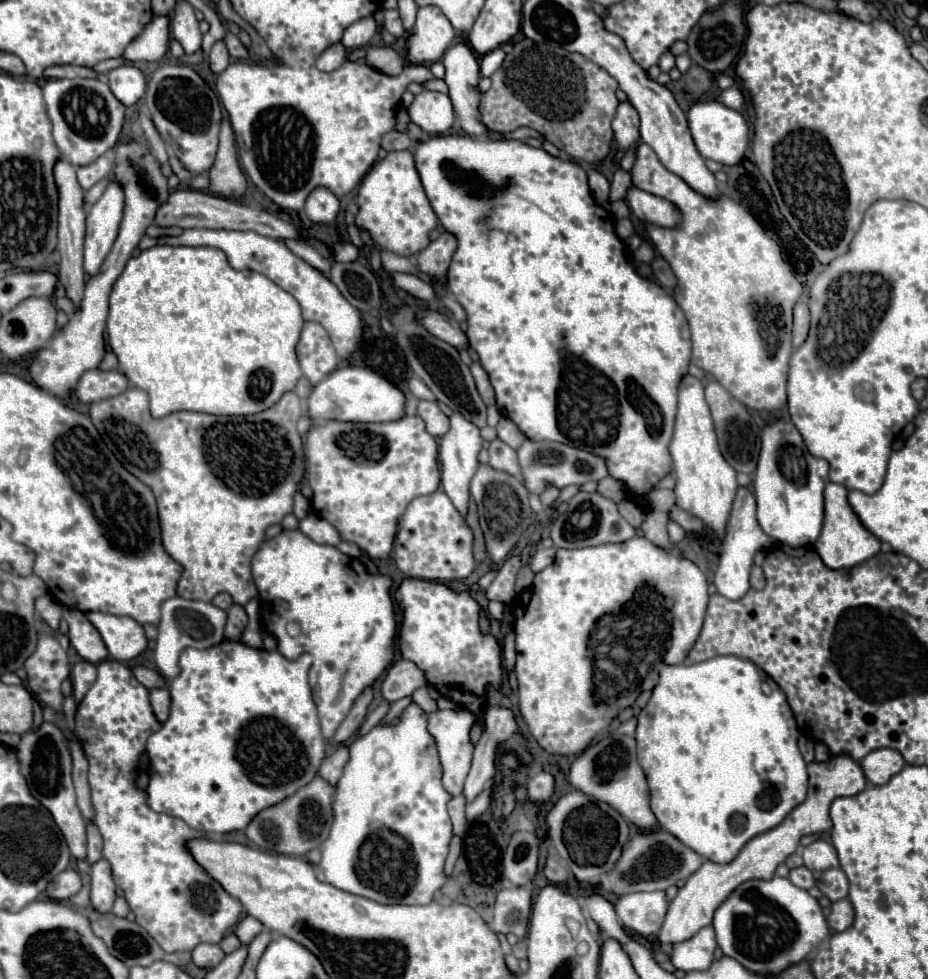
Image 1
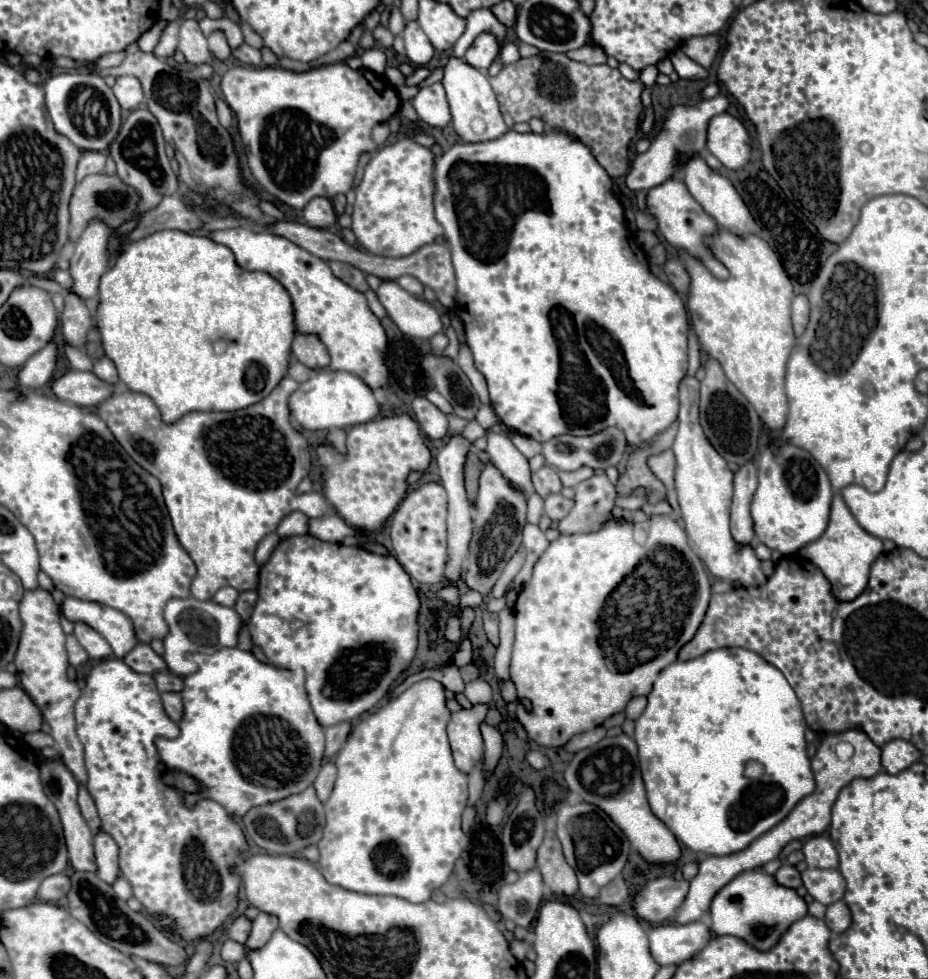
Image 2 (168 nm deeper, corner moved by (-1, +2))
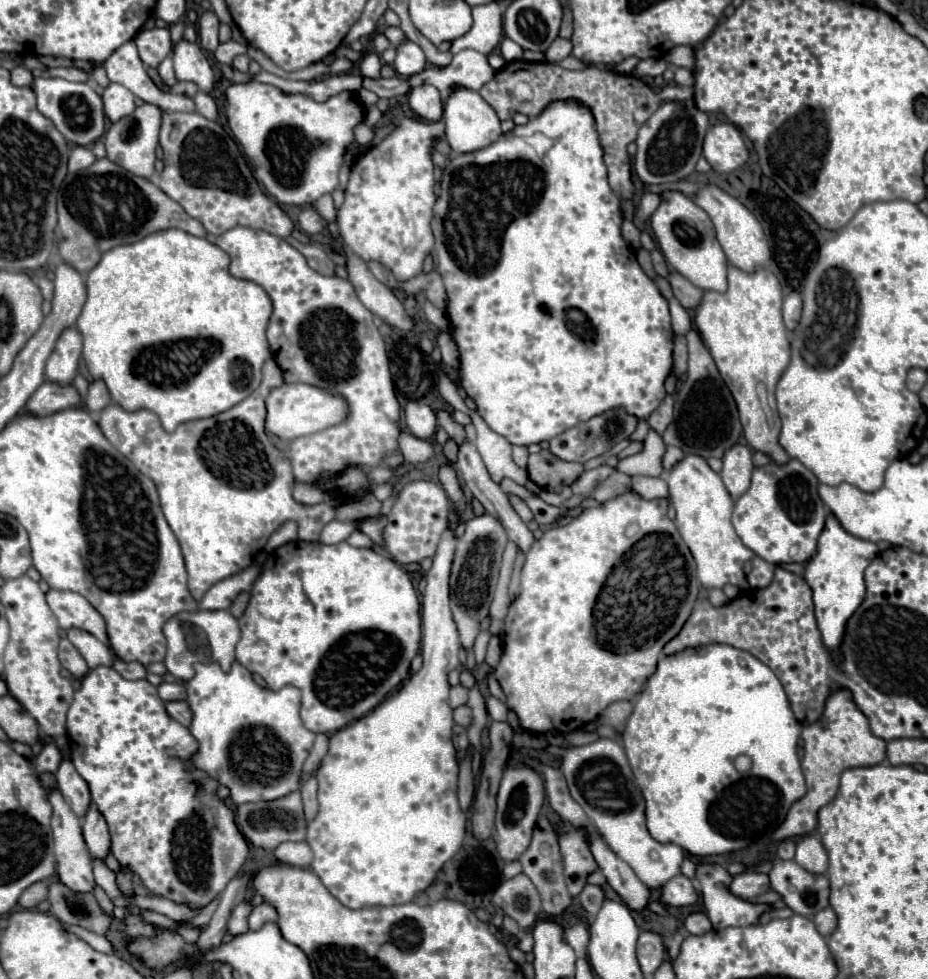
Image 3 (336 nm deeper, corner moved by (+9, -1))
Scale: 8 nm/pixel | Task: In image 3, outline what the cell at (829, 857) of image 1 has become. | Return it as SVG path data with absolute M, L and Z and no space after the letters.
M806 835L798 841L794 861L814 875L824 875L828 871L828 853L816 835Z

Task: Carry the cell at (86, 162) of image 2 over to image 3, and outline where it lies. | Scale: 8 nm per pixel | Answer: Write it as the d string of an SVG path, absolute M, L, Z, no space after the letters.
M72 147L72 153L70 153L70 161L68 161L68 171L74 173L78 169L86 169L90 167L90 163L94 163L96 157L94 153L88 149L88 147Z

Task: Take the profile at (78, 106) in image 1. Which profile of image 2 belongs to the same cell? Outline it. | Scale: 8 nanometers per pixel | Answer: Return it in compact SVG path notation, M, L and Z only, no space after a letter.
M74 70L56 74L44 82L44 92L46 92L46 108L54 122L56 132L72 140L72 144L76 144L80 150L102 152L116 138L116 132L120 130L122 124L120 104L112 88L96 72Z

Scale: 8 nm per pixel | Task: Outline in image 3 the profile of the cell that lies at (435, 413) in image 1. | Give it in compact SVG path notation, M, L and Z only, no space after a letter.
M410 401L404 409L404 421L408 431L420 439L432 439L436 433L436 415L424 403Z

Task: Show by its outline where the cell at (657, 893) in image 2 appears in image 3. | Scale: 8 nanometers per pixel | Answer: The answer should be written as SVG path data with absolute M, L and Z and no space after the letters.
M676 875L662 887L662 901L672 907L682 907L682 905L692 905L698 901L698 893L694 889L692 879L684 875Z

